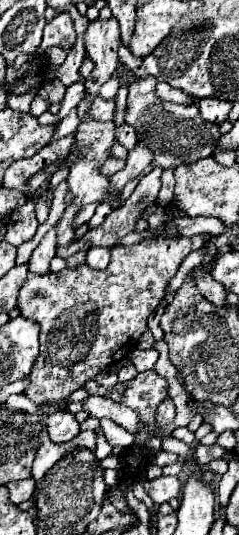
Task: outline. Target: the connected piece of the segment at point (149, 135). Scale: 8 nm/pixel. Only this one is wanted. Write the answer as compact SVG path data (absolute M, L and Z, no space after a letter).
M153 76L138 78L130 84L128 106L126 106L126 124L134 126L138 134L138 142L146 144L154 152L154 164L162 168L176 168L180 164L192 164L200 158L212 156L214 140L218 140L220 132L216 124L210 124L200 118L198 106L182 106L170 104L156 96L157 80Z

